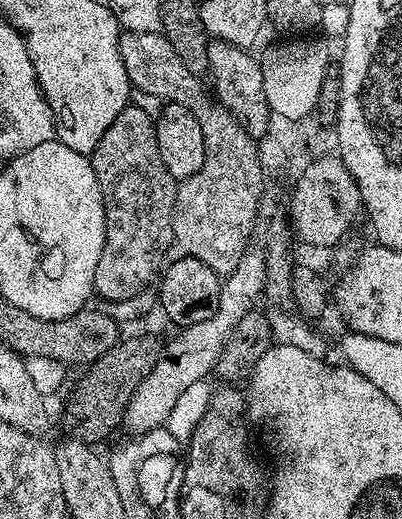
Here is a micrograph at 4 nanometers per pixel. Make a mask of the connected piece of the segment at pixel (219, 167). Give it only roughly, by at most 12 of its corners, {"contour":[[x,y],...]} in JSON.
{"contour":[[124,31],[136,93],[189,106],[205,162],[178,181],[175,244],[221,278],[260,219],[256,137],[159,32]]}

